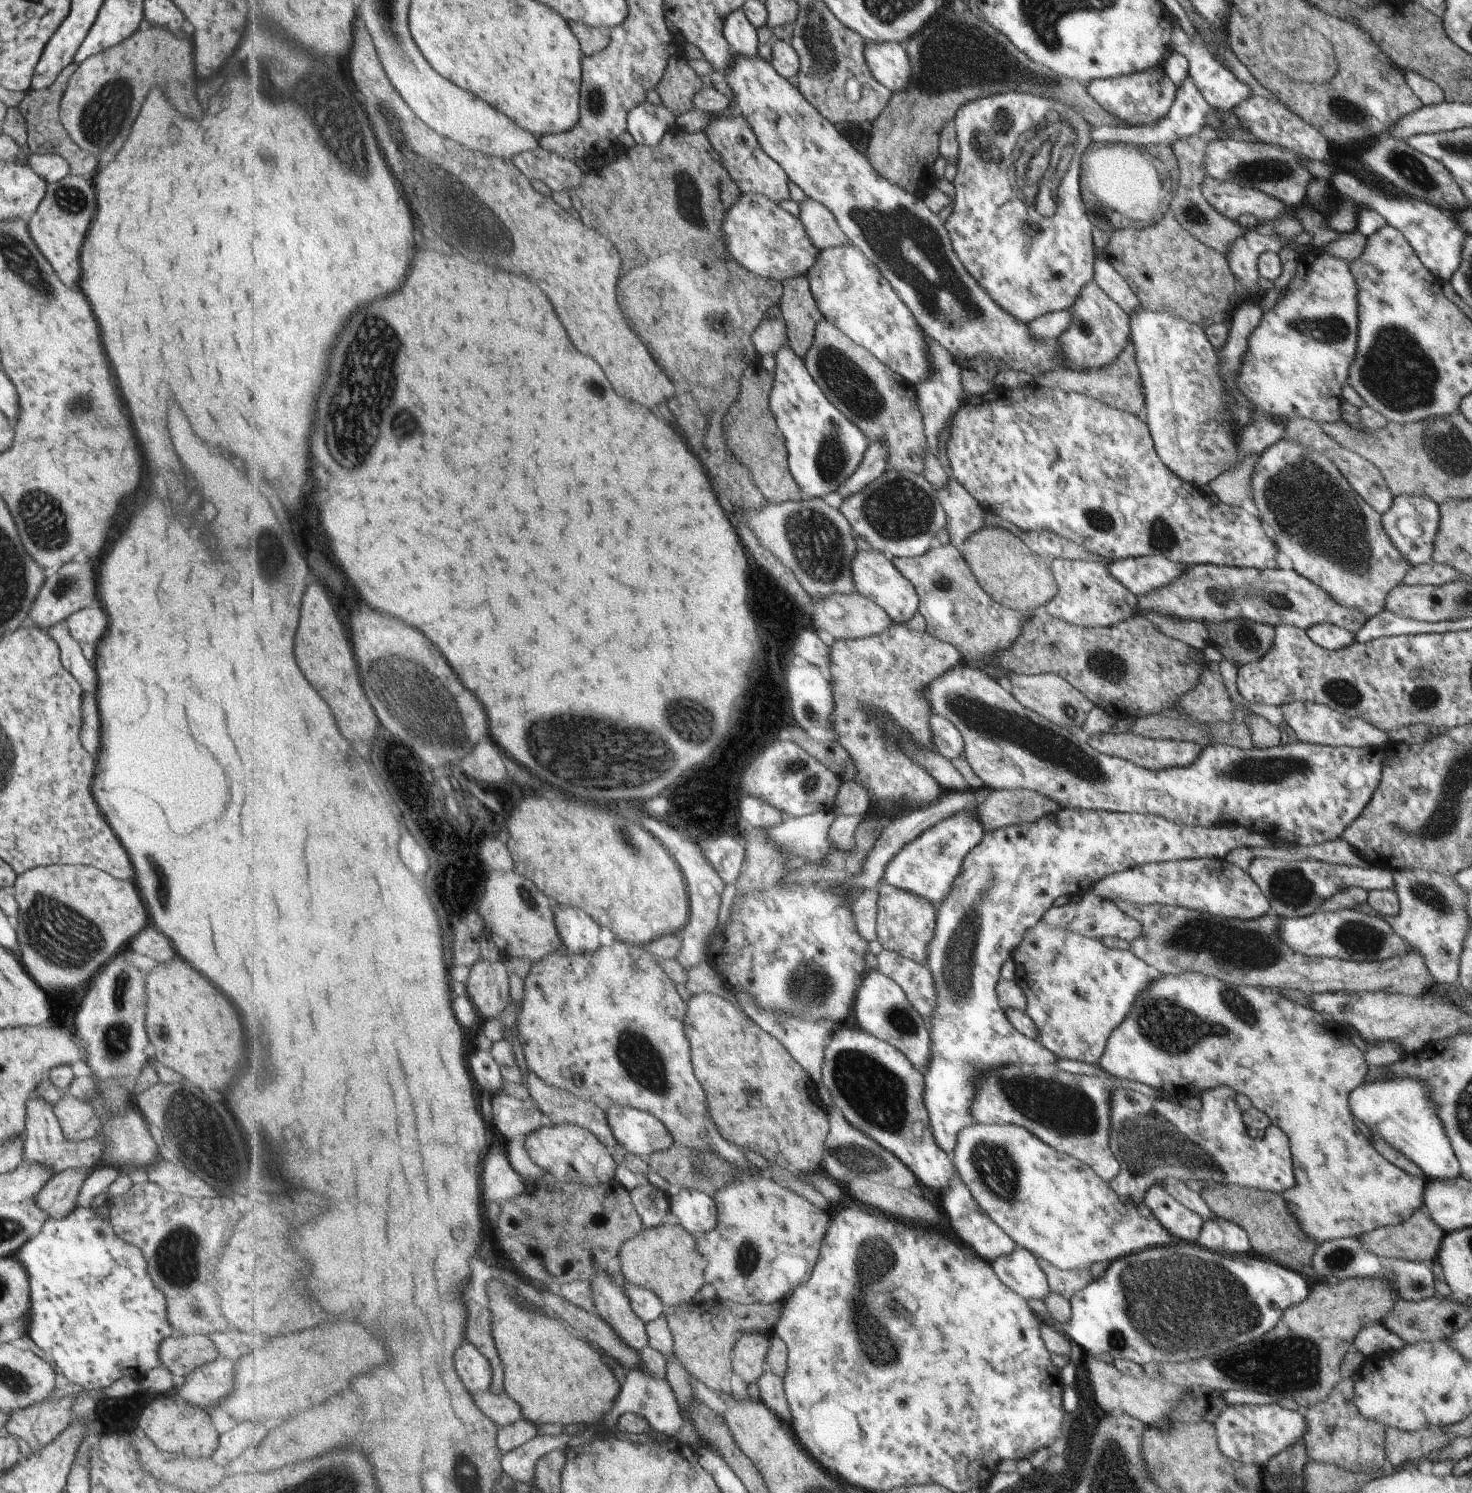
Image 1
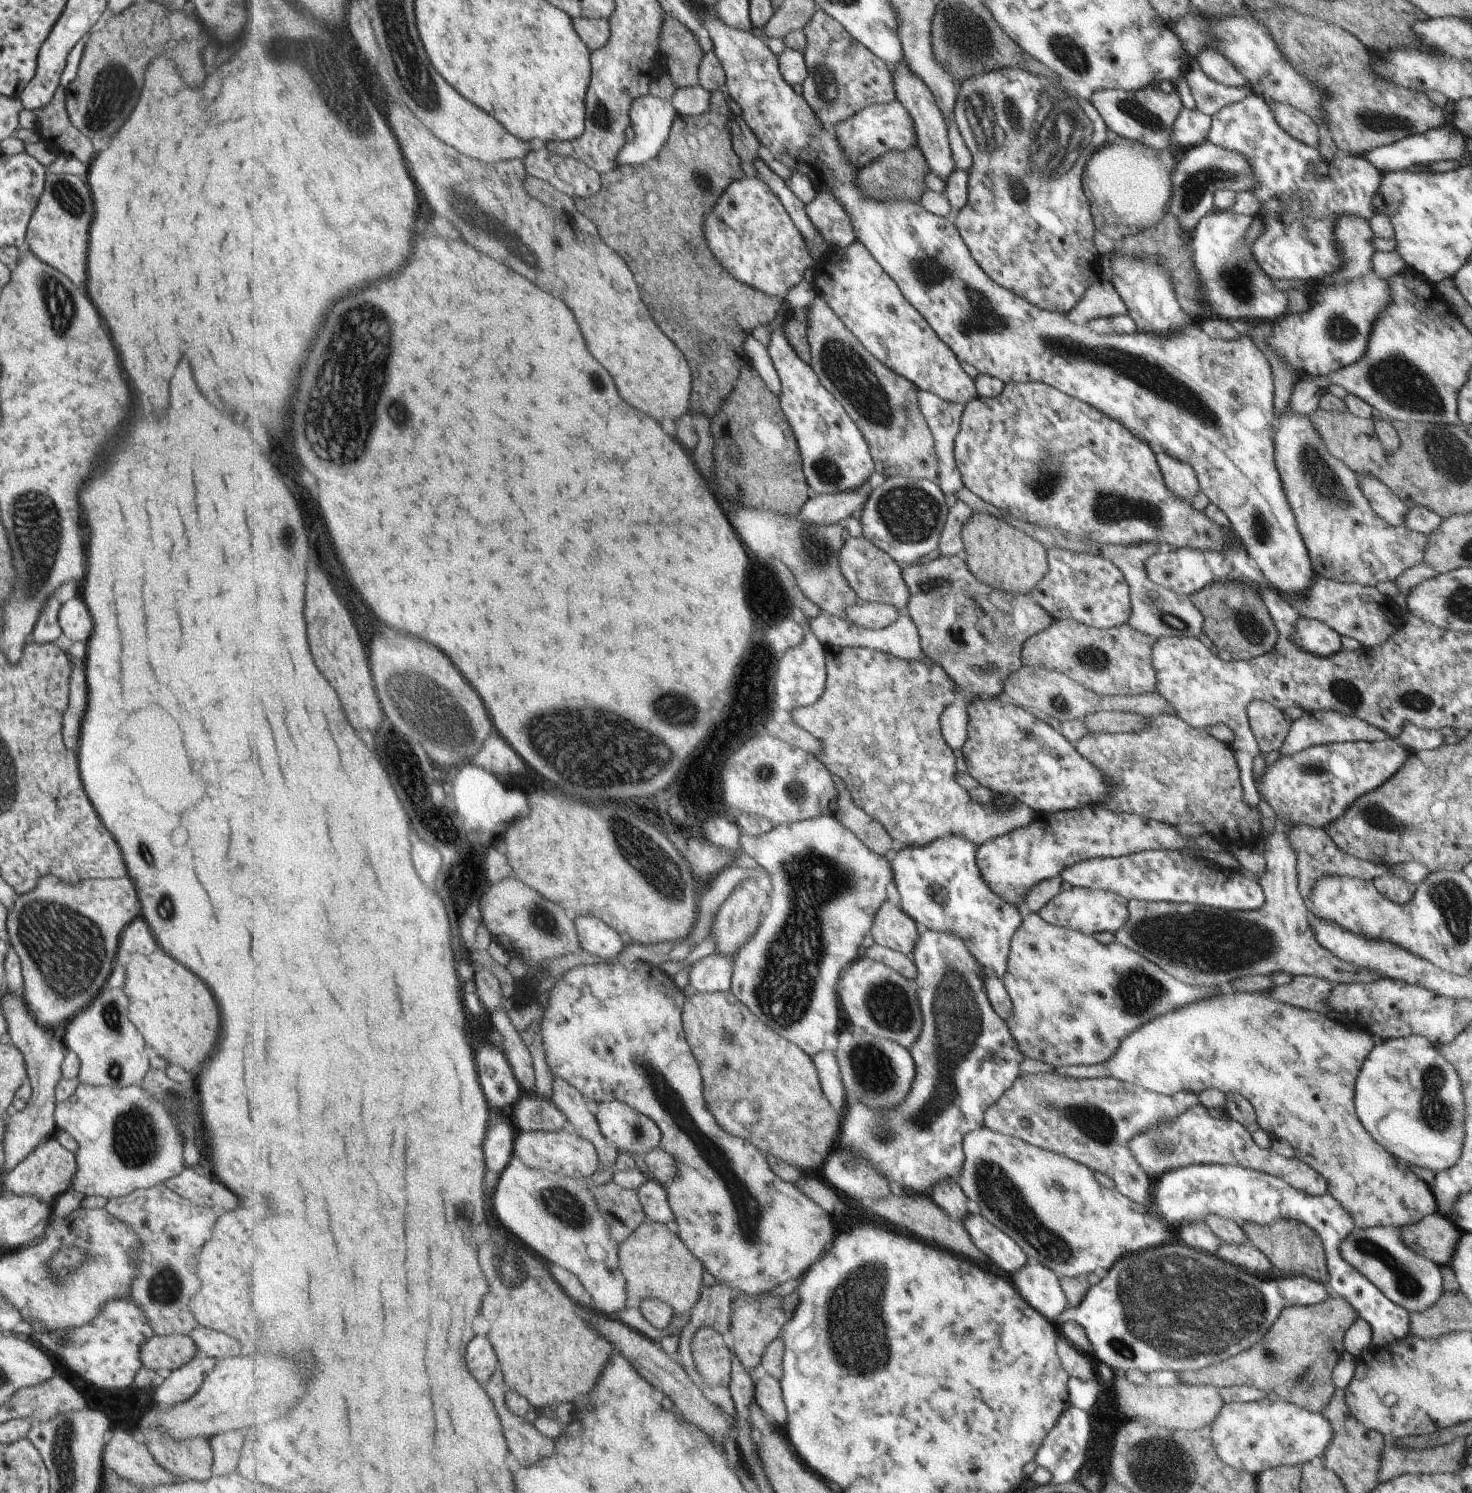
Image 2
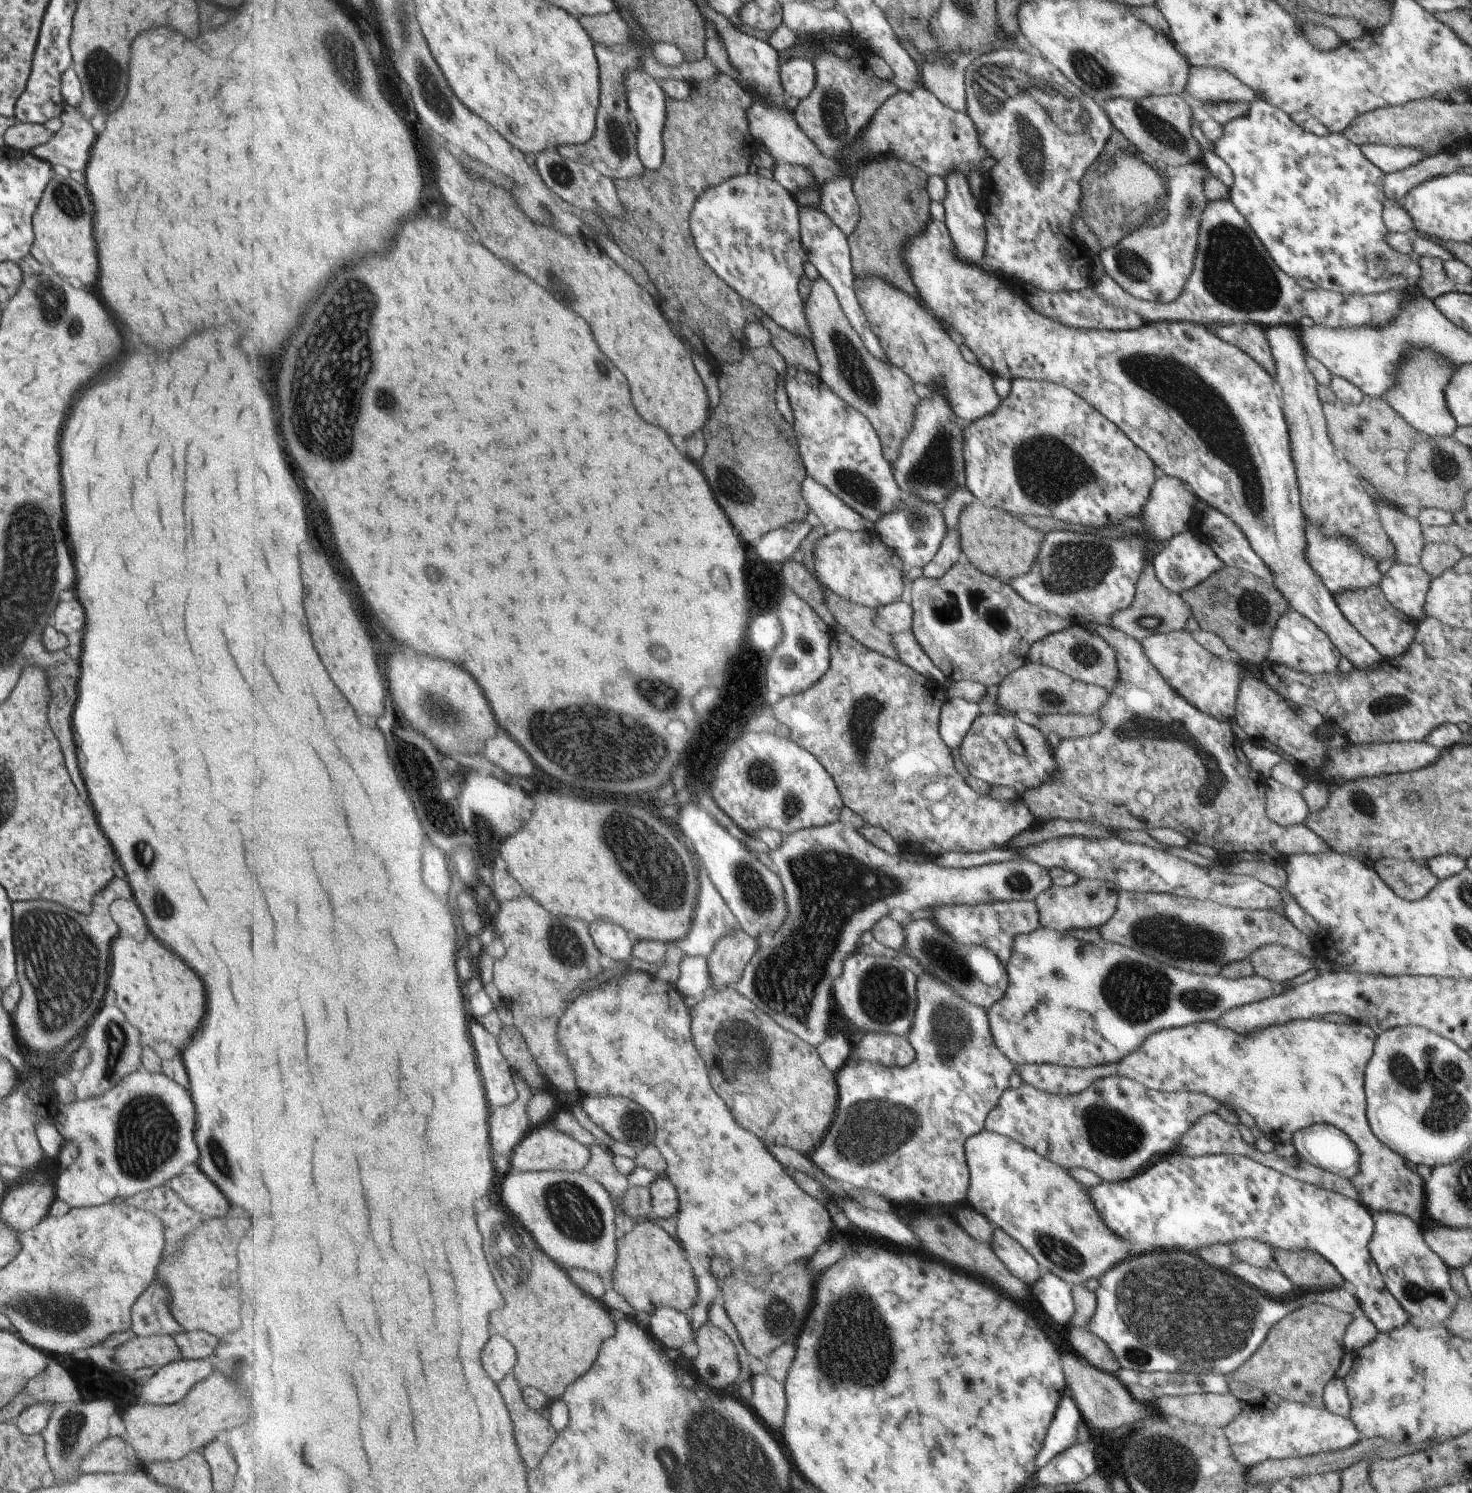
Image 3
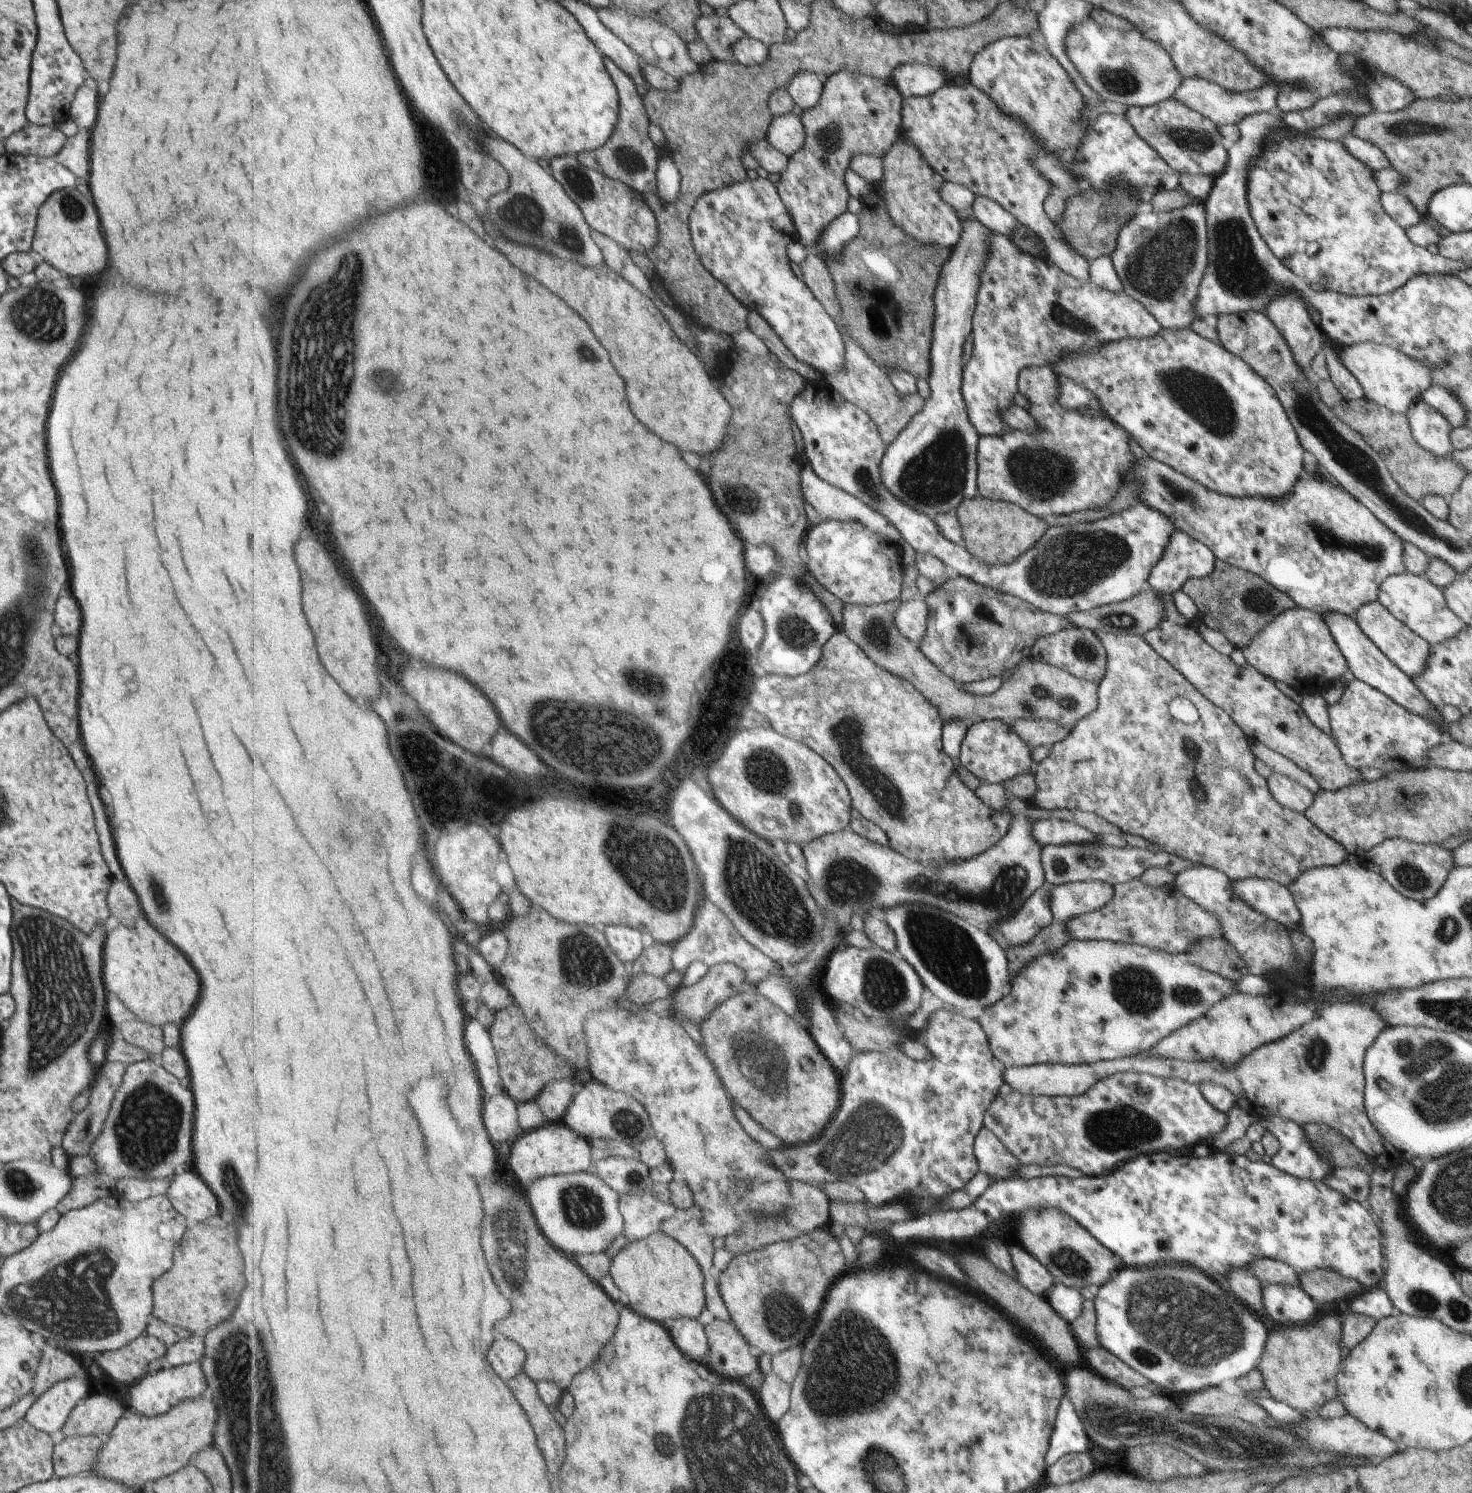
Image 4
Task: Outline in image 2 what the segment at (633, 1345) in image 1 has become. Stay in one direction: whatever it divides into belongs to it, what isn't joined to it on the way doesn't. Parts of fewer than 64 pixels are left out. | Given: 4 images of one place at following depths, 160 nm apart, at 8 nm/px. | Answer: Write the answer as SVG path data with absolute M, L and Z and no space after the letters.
M513 1155L508 1167L502 1172L495 1192L495 1213L500 1222L517 1234L527 1246L532 1246L547 1262L570 1270L579 1277L591 1294L594 1309L603 1314L616 1314L629 1308L628 1283L620 1267L619 1245L609 1236L607 1220L595 1204L586 1181L565 1177L559 1173L542 1171L527 1166L523 1159Z

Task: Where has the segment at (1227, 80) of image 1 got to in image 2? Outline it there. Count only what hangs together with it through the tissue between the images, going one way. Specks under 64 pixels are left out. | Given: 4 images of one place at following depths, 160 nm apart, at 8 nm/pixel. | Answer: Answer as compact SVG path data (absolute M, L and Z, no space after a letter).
M1190 58L1185 82L1193 97L1194 106L1208 117L1224 106L1236 103L1252 94L1247 84L1230 87L1209 78L1193 58Z

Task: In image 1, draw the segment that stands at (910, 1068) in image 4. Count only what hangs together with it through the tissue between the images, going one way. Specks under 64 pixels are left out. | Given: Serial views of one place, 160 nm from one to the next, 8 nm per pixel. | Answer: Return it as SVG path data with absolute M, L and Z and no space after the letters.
M1063 808L1036 822L985 831L981 841L963 858L959 873L945 896L947 900L937 907L936 931L928 943L924 963L933 978L937 1004L933 1008L933 1016L926 1021L931 1036L931 1053L928 1066L920 1073L924 1078L923 1102L928 1112L929 1130L937 1147L951 1158L959 1130L974 1123L972 1104L991 1072L1001 1070L1003 1066L1044 1066L1057 1062L1055 1054L1012 1027L999 1007L995 991L1001 964L1013 960L1012 954L1020 946L1024 935L1051 908L1055 898L1082 896L1091 889L1093 882L1132 867L1182 859L1219 860L1224 859L1229 850L1270 845L1271 842L1263 835L1247 832L1241 826L1186 826L1154 815L1075 808Z

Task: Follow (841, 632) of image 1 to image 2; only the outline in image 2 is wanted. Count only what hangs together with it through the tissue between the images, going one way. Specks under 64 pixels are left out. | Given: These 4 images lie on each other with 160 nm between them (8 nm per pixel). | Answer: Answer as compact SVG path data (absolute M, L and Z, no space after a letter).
M859 600L857 604L848 608L846 618L861 628L881 630L899 620L899 610L896 606L885 603L865 602Z

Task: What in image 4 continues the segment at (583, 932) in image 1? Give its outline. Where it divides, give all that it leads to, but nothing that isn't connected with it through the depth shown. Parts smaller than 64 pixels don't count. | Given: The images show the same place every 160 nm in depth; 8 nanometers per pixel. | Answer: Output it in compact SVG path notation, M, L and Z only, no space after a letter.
M627 925L607 926L605 936L609 940L610 949L628 965L636 962L650 941L642 931Z

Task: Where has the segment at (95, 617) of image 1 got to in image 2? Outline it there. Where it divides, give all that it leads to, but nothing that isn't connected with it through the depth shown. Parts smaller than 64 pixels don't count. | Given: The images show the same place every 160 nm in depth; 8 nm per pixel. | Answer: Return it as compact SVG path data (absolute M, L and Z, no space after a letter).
M67 600L58 610L58 623L71 642L87 642L91 634L91 618L81 600Z

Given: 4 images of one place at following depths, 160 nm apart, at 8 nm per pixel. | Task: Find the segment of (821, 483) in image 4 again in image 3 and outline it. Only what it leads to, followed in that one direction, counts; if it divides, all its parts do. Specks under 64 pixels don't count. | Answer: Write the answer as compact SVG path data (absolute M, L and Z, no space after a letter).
M808 476L803 481L802 494L809 503L810 510L820 519L829 535L839 529L855 532L873 528L873 523L813 477Z

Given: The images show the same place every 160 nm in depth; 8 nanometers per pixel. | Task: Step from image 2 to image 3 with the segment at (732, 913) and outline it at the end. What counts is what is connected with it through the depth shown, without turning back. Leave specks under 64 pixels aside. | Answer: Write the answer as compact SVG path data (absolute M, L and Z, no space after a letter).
M738 922L737 927L715 943L715 948L707 957L715 990L720 986L727 986L731 982L738 982L744 973L745 967L752 961L753 955L761 947L762 939L750 935Z

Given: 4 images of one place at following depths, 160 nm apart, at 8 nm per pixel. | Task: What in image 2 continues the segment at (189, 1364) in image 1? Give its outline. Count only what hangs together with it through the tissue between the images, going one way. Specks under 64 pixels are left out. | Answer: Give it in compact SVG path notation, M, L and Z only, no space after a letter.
M181 1333L153 1334L140 1346L139 1353L142 1366L155 1372L178 1369L197 1355L199 1350L193 1339Z

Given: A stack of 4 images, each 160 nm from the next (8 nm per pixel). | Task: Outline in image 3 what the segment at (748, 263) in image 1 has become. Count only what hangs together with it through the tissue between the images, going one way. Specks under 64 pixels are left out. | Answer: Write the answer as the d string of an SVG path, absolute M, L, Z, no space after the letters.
M740 174L730 178L721 186L706 190L692 210L690 225L699 252L710 267L744 299L755 303L777 324L808 341L812 338L812 327L808 325L807 306L799 294L799 282L805 270L805 250L799 234L799 208L793 196L777 179L767 179L759 174Z

